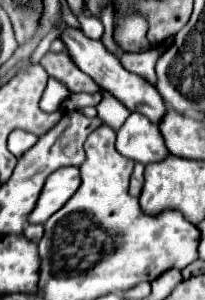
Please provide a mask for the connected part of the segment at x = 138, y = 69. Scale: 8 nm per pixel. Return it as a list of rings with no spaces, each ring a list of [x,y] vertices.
[[[174,36],[166,38],[162,44],[146,50],[146,52],[124,52],[120,56],[120,62],[122,66],[128,70],[128,72],[134,72],[138,76],[142,76],[144,80],[148,80],[150,84],[156,84],[156,72],[154,72],[154,66],[156,66],[156,60],[168,50],[168,46],[174,42]]]

